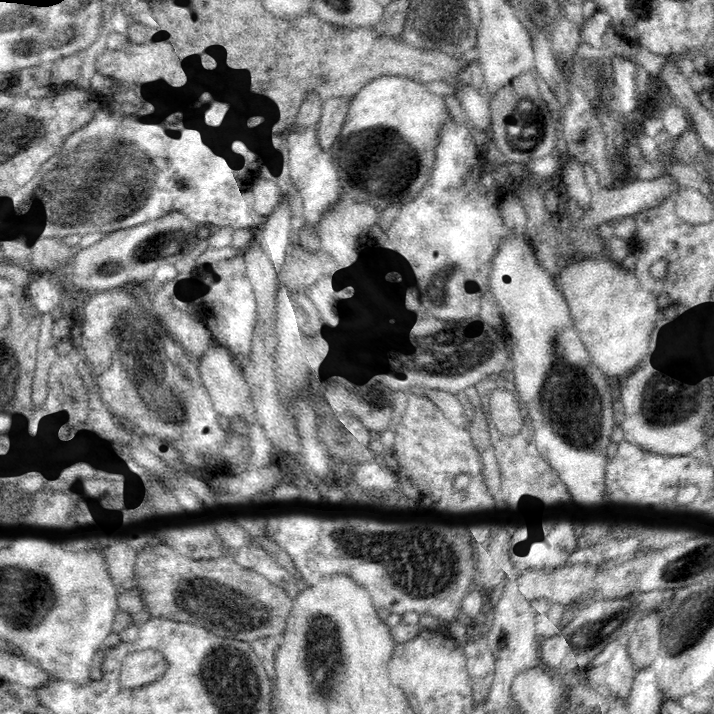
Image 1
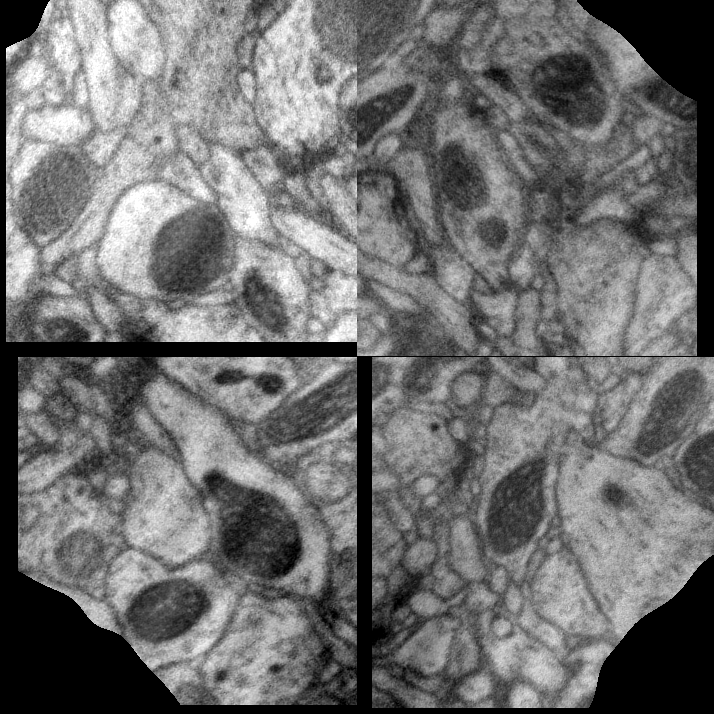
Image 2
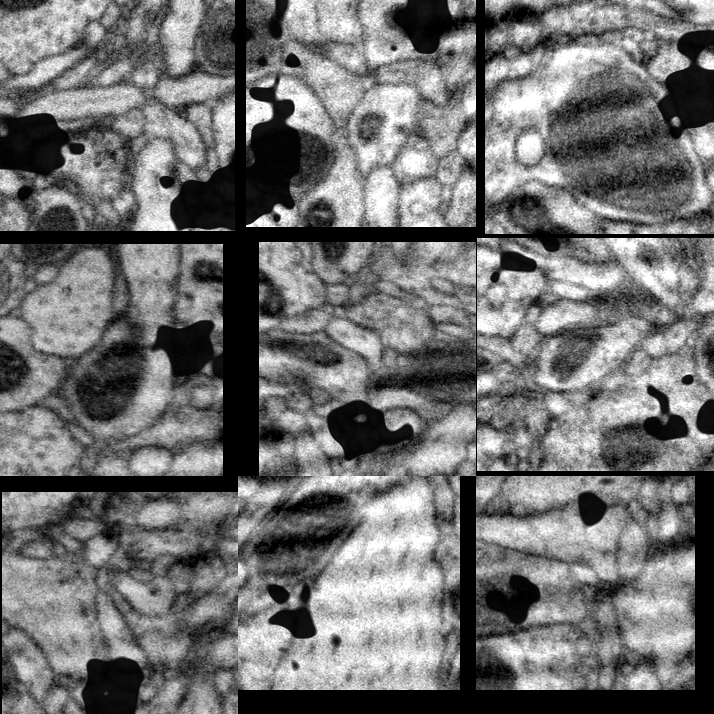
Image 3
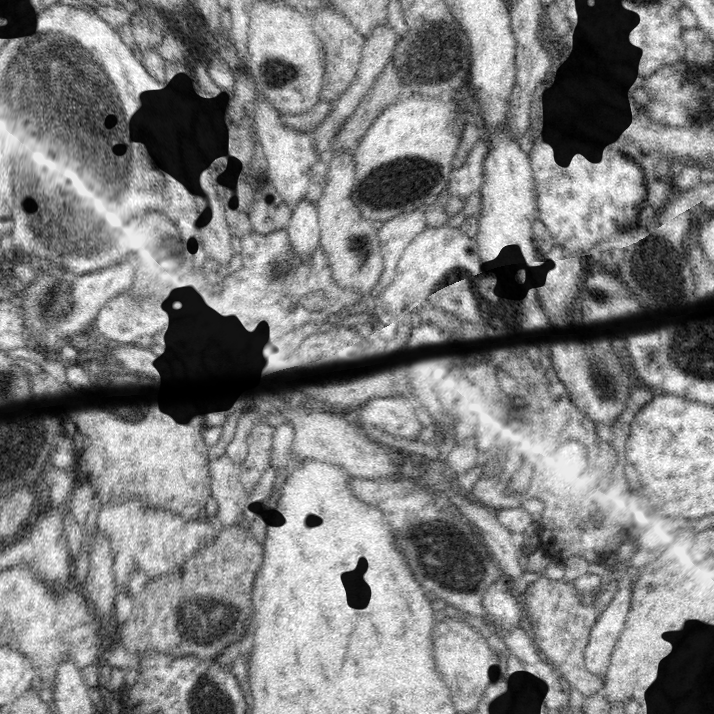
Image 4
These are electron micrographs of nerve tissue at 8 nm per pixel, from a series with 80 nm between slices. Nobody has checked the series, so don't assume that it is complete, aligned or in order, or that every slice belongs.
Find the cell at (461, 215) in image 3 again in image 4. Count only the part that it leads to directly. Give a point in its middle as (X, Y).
(215, 230)

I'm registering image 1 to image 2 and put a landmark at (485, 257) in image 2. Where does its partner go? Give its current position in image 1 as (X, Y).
(193, 419)

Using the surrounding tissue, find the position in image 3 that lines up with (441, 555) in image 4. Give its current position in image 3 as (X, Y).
(306, 539)

